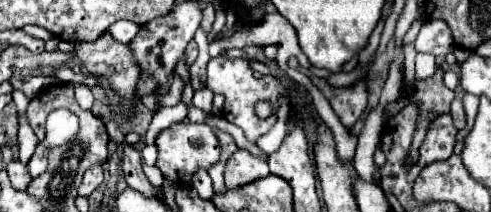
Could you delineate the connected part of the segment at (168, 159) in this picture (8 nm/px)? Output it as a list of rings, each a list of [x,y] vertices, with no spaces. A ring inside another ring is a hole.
[[[176,122],[170,128],[162,130],[156,138],[156,148],[158,148],[158,168],[162,170],[164,176],[174,180],[176,184],[190,184],[190,178],[198,168],[210,168],[214,162],[218,162],[220,156],[220,144],[212,128],[196,122],[188,124]]]

